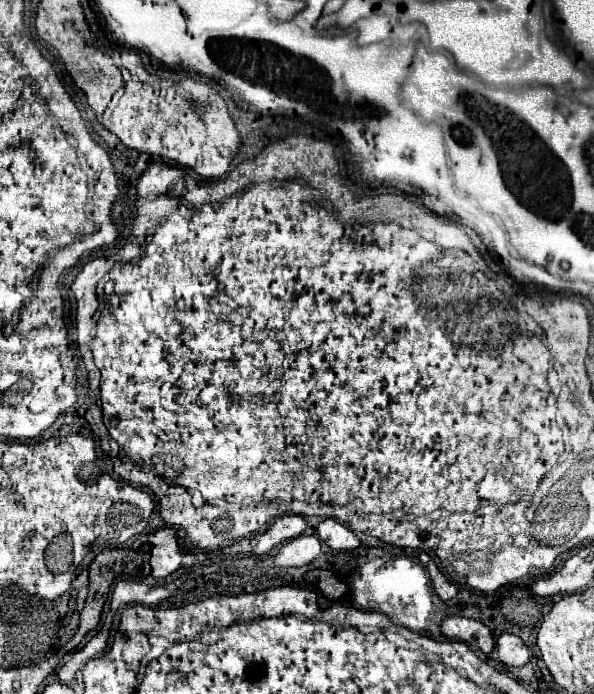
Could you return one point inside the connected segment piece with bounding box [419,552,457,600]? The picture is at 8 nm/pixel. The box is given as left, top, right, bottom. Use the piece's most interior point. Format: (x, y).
(446, 590)

